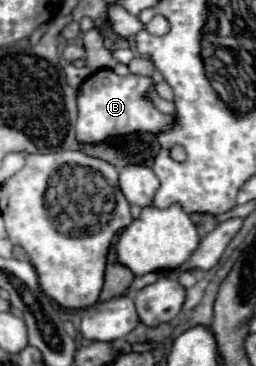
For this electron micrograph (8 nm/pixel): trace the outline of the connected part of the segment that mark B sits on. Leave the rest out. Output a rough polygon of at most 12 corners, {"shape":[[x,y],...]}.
{"shape":[[94,72],[78,88],[76,140],[172,126],[152,78]]}

